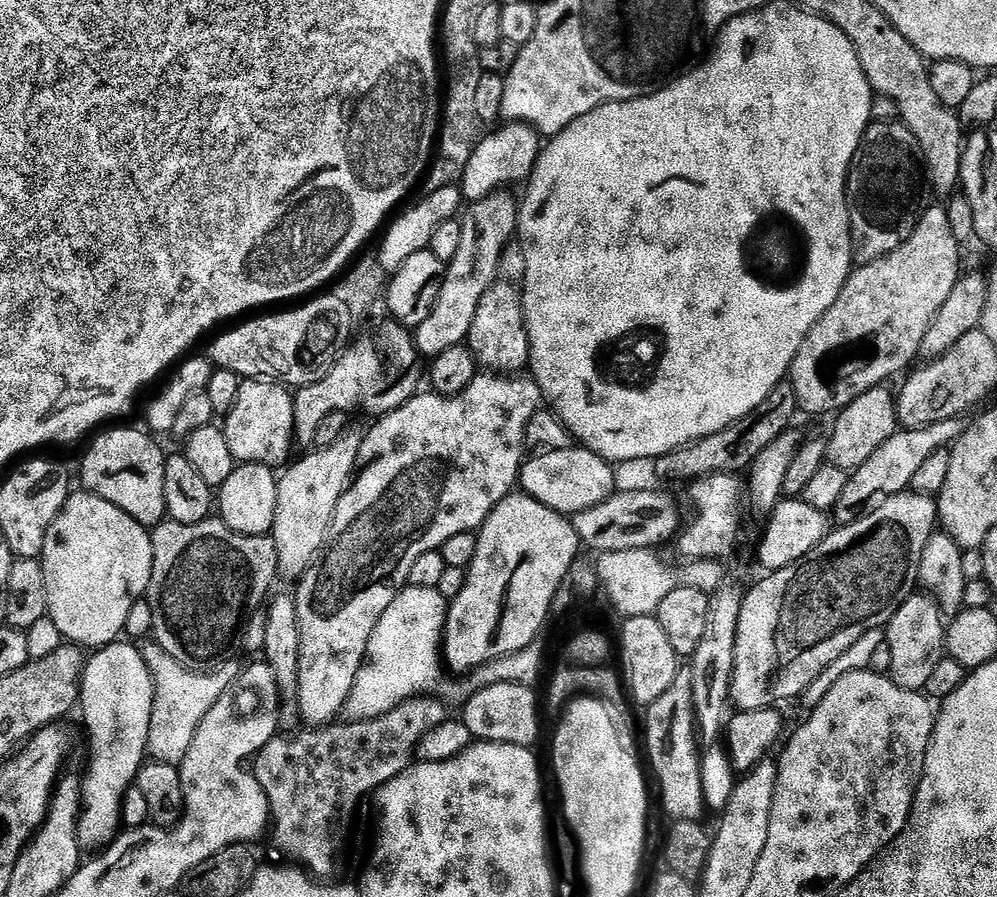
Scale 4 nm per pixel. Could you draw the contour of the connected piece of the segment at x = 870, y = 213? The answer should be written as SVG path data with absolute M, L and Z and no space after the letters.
M873 122L864 131L864 137L860 143L856 157L848 167L848 187L846 189L850 201L848 217L852 223L852 231L855 239L859 241L854 248L854 256L857 261L867 262L877 260L879 256L890 254L918 226L920 216L925 210L924 184L926 188L926 165L920 155L920 147L916 136L910 134L910 130L902 122Z

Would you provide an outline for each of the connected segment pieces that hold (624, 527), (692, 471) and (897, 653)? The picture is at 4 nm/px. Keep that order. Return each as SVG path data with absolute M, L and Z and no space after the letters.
M658 490L617 491L598 506L577 512L572 521L581 543L587 549L589 547L596 551L596 554L618 550L655 549L672 538L674 540L682 526L675 500Z
M785 382L768 395L762 406L746 414L746 418L734 422L718 434L710 434L670 454L656 457L654 467L664 480L688 480L687 482L703 480L706 476L743 473L751 468L754 458L758 458L758 454L762 454L762 450L766 450L766 446L774 442L774 438L778 438L793 427L792 419L795 416L798 416L796 395L791 383Z
M913 594L911 598L894 614L886 629L886 641L891 649L890 675L893 682L902 686L902 690L924 692L930 682L930 673L940 660L946 656L946 620L938 605L932 608L932 599L927 594Z

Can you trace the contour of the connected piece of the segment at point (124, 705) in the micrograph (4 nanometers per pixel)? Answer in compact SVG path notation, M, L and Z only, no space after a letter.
M77 490L69 495L58 518L54 518L46 534L44 552L39 562L46 574L47 616L54 622L54 626L58 626L65 641L77 646L110 644L93 657L91 655L85 663L79 703L89 729L92 760L86 778L83 777L81 783L79 842L81 849L98 852L107 848L119 835L122 826L121 804L125 794L133 787L147 757L150 722L153 720L152 675L145 664L143 651L137 645L126 640L115 640L119 636L121 638L125 631L131 608L148 591L154 562L152 537L149 529L130 518L130 514L118 510L118 506L93 496L91 492Z

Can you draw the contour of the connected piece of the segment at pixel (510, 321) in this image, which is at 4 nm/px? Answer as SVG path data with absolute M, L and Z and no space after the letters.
M513 242L504 249L498 262L498 274L478 302L478 314L470 322L468 349L474 354L477 365L492 374L520 374L529 367L530 342L524 325L524 279L526 258L519 243Z

